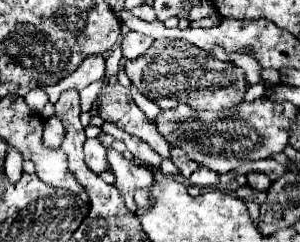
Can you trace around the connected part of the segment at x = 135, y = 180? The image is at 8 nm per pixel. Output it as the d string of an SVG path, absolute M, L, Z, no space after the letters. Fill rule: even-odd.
M108 148L108 162L110 162L110 170L116 176L116 188L122 194L126 206L130 212L136 214L136 202L134 202L134 192L136 190L150 190L150 186L154 184L154 174L148 166L140 166L134 164L130 160L126 160L122 154L118 154L114 148Z

